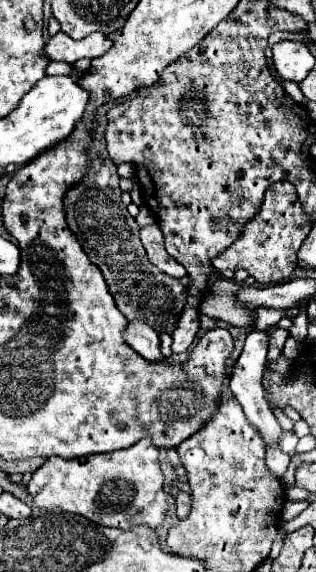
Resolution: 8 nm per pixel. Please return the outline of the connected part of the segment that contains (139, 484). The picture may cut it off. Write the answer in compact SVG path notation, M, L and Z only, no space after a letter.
M148 438L142 442L104 454L92 454L82 458L64 460L58 456L48 458L32 480L28 482L28 492L32 496L32 506L38 508L60 508L72 514L80 514L100 526L112 526L128 530L138 524L148 524L158 528L168 512L164 476L158 462L158 448L152 446Z

